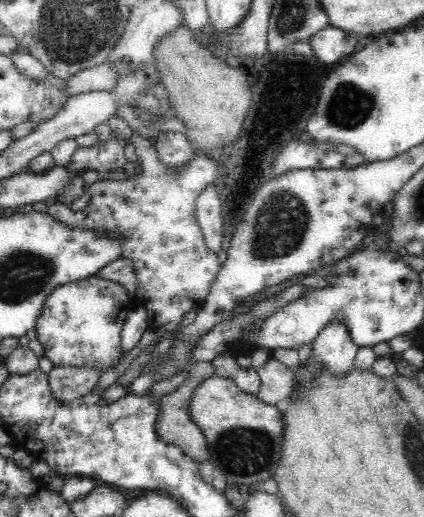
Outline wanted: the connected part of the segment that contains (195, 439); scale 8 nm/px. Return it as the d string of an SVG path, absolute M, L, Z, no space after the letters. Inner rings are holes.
M195 362L191 363L191 372L189 377L172 393L165 395L159 401L159 416L155 421L155 433L159 439L167 444L175 444L182 449L184 454L196 461L207 461L207 442L203 438L203 432L199 430L199 426L190 419L190 400L194 393L195 387L205 379L214 375L214 365L211 362Z

